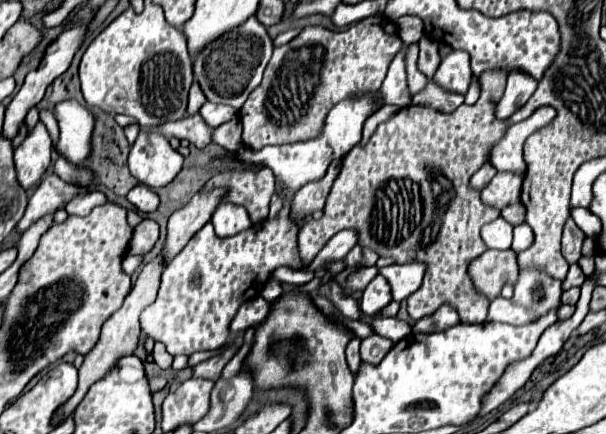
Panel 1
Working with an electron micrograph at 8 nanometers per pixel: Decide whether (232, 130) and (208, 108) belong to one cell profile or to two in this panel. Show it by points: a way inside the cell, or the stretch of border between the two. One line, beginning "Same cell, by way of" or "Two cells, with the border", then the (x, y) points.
Two cells, with the border (211, 129), (215, 128), (216, 126), (221, 126), (222, 124), (224, 124), (224, 122), (231, 121), (232, 119), (237, 118), (238, 116)

